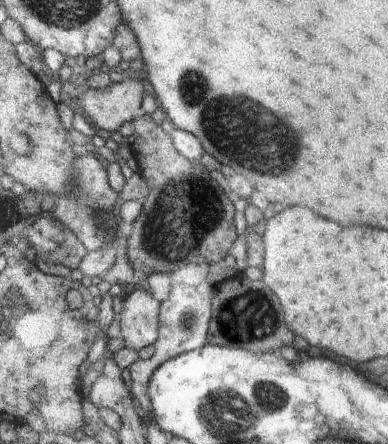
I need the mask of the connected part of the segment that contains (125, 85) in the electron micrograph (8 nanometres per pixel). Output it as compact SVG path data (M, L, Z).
M127 71L123 82L107 89L91 88L77 106L88 113L99 129L118 132L142 113L146 90L143 80Z

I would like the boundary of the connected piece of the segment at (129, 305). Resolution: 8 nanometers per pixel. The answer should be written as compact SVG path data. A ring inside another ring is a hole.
M141 287L124 300L120 323L126 346L139 351L158 342L161 333L160 306L161 302L154 298L151 290Z

